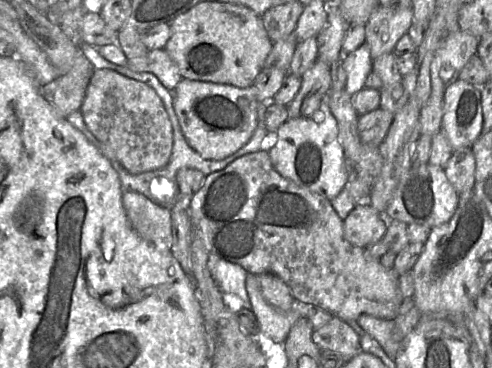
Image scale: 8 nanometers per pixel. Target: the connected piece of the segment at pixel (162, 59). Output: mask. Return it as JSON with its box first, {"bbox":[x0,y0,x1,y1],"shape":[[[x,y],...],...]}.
{"bbox":[130,48,182,92],"shape":[[[146,48],[144,54],[136,56],[135,60],[131,61],[130,64],[134,71],[148,71],[154,74],[171,92],[174,92],[182,79],[177,65],[164,48]]]}

